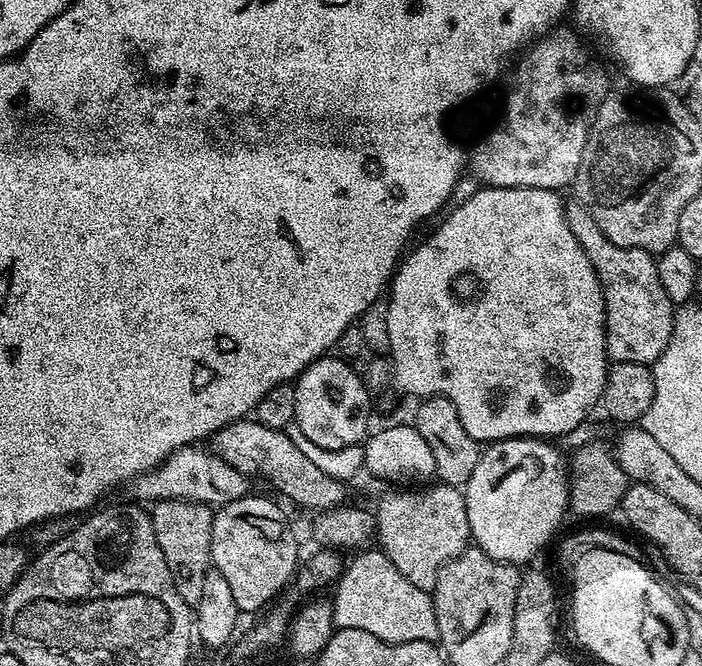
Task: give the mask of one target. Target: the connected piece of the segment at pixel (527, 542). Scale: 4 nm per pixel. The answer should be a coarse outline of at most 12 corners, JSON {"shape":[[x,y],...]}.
{"shape":[[544,438],[489,443],[462,491],[475,547],[524,566],[570,512]]}

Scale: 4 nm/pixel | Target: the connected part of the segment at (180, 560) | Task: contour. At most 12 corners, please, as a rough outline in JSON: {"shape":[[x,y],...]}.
{"shape":[[157,500],[150,515],[174,590],[195,606],[212,562],[213,509]]}

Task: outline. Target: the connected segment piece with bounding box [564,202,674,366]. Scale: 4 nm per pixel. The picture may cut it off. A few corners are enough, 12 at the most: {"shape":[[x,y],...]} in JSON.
{"shape":[[565,203],[604,295],[612,364],[655,364],[674,305],[656,256],[610,242]]}

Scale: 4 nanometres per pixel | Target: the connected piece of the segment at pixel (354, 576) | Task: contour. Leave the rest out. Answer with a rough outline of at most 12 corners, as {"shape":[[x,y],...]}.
{"shape":[[381,550],[334,585],[336,628],[391,644],[439,641],[431,591]]}

